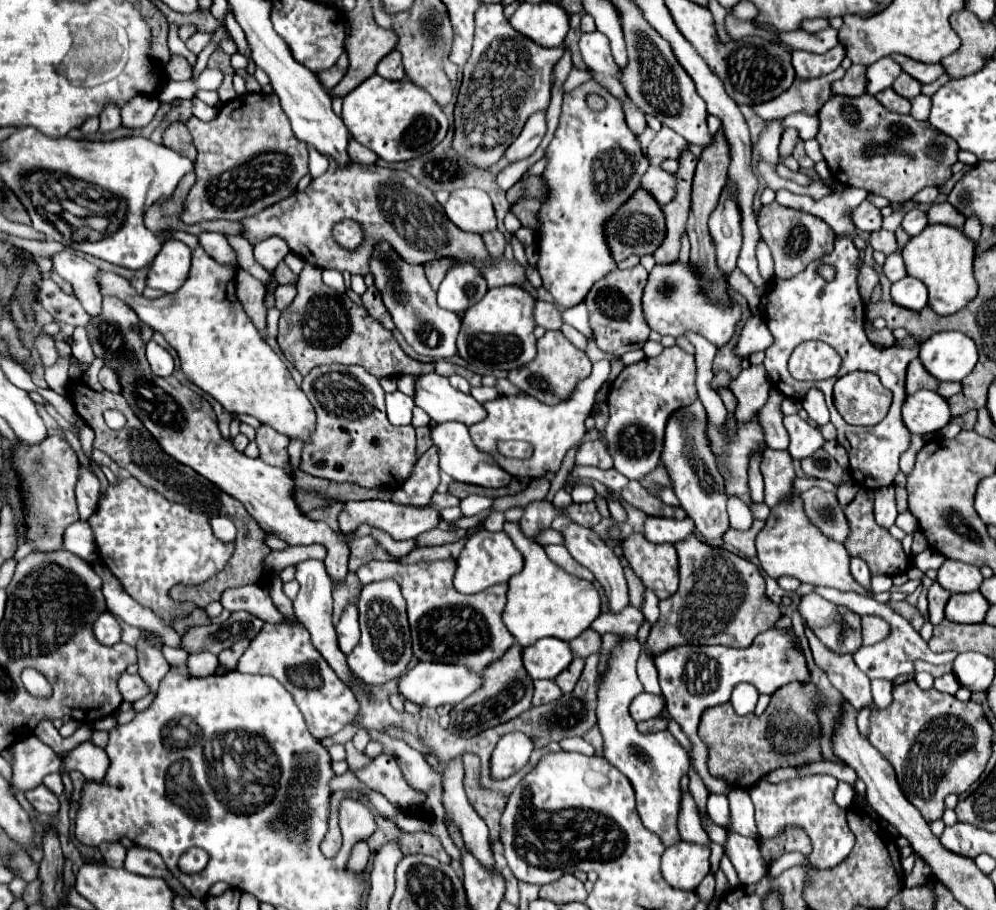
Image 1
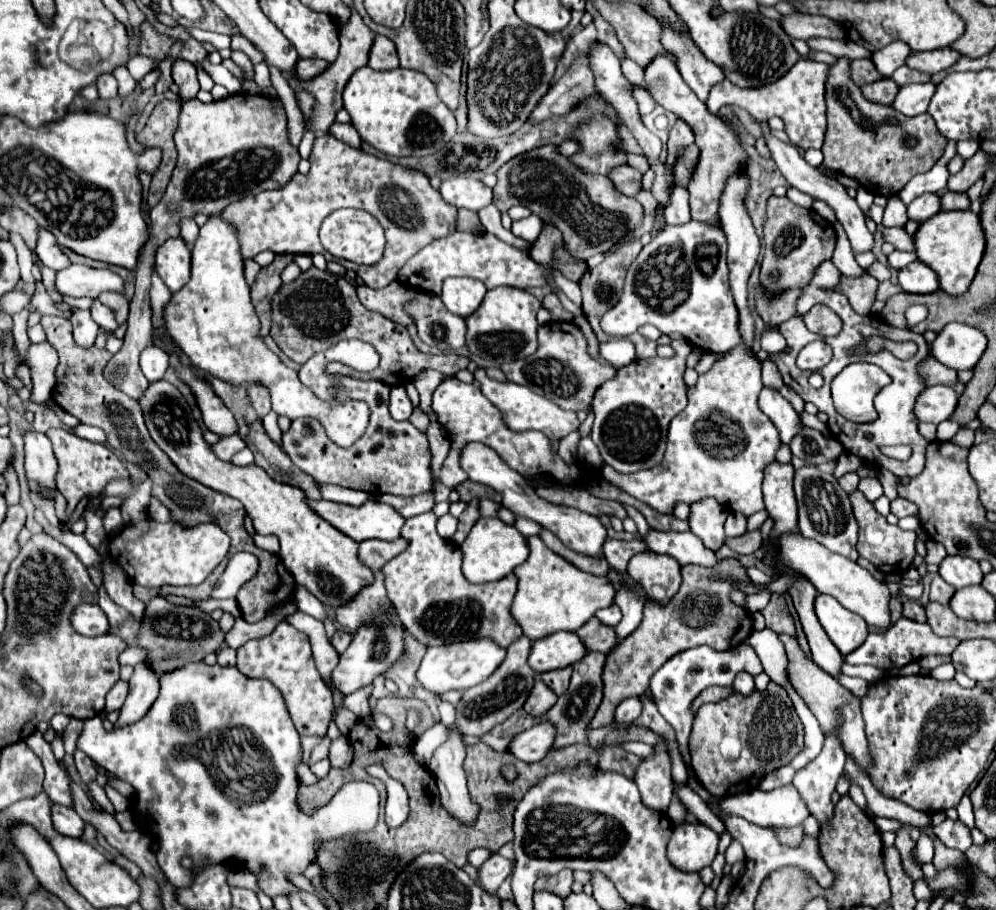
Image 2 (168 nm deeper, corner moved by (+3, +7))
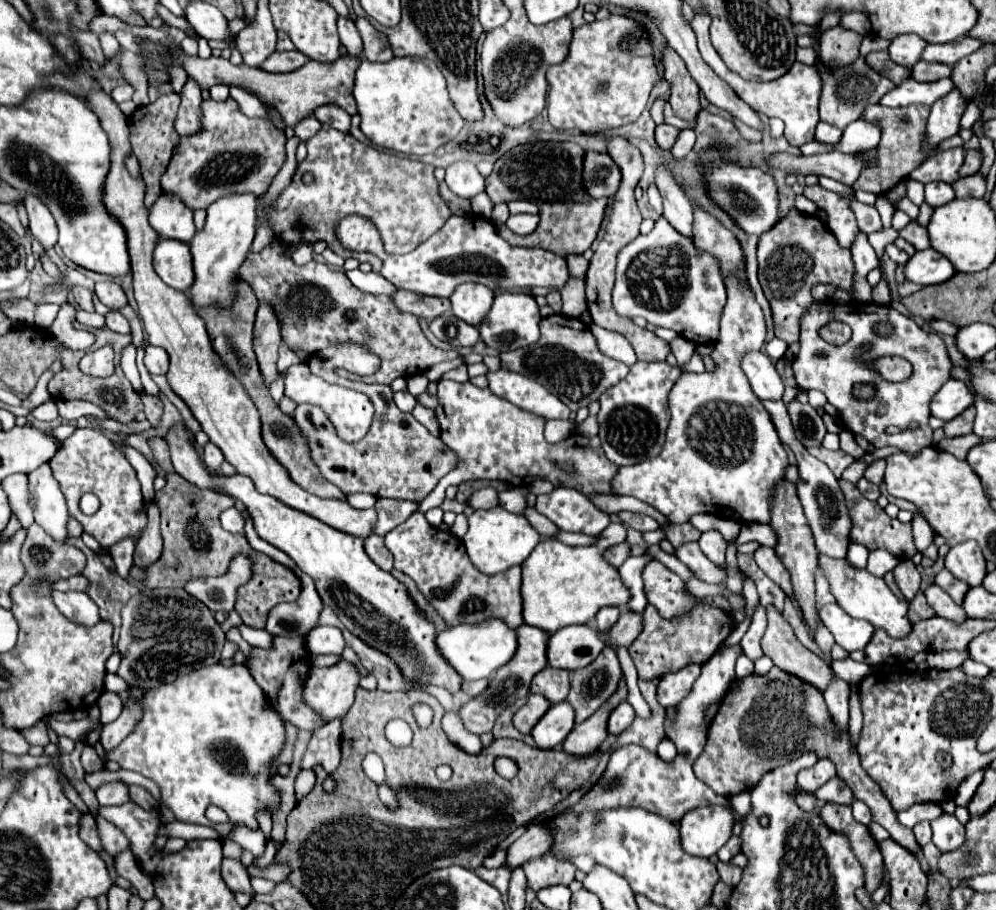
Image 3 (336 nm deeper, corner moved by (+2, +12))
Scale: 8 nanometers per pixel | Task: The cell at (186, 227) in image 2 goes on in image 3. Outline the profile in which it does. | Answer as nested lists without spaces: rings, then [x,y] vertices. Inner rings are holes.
[[[161,195],[149,209],[149,223],[159,235],[167,239],[179,239],[183,243],[189,243],[195,235],[193,211],[179,203],[179,199],[175,197]]]

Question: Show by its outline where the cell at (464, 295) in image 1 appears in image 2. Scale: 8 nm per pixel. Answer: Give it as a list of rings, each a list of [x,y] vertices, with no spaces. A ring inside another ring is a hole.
[[[446,278],[442,288],[442,302],[456,316],[470,316],[478,310],[486,294],[486,286],[474,278]]]

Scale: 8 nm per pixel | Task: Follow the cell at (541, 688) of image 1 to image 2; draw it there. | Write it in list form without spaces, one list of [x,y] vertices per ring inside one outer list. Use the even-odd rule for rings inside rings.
[[[538,680],[524,704],[524,710],[530,716],[542,716],[542,714],[546,714],[546,710],[552,708],[554,702],[556,702],[556,694],[544,682]]]

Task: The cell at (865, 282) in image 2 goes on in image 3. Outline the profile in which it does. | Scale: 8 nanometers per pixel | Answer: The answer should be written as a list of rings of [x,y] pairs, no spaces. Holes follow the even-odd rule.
[[[791,207],[791,211],[777,221],[771,231],[761,235],[757,259],[759,283],[773,311],[775,335],[785,339],[789,345],[799,339],[799,317],[803,315],[803,309],[811,305],[813,285],[831,283],[849,295],[855,291],[855,265],[851,253],[837,245],[835,235],[819,217],[807,217],[797,207]]]

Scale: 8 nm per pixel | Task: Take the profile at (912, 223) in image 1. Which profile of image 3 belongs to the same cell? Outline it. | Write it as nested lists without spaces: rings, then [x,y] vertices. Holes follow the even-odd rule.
[[[933,181],[933,183],[925,185],[925,203],[931,205],[933,209],[941,207],[953,199],[955,199],[955,193],[953,193],[953,187],[949,183]]]

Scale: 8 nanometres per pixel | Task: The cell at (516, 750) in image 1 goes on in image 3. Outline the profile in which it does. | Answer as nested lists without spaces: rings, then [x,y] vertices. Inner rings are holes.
[[[567,701],[551,705],[549,711],[533,727],[531,737],[535,739],[539,749],[553,749],[569,735],[569,731],[573,729],[573,719],[575,711],[571,711],[571,705]]]

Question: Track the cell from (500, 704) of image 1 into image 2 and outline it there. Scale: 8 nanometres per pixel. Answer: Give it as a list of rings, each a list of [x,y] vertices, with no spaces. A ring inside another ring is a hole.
[[[520,636],[508,646],[506,660],[496,668],[496,672],[490,678],[486,678],[486,682],[468,688],[464,692],[462,700],[456,704],[456,726],[460,728],[462,734],[482,736],[490,732],[490,728],[502,724],[510,714],[522,708],[536,682],[536,672],[528,666],[530,648],[532,648],[532,640],[528,636]]]

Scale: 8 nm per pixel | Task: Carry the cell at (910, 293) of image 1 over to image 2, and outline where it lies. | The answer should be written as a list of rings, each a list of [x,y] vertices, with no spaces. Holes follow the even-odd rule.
[[[914,260],[906,268],[902,268],[898,280],[904,292],[910,294],[930,294],[938,290],[938,276],[934,276],[934,270],[926,268],[926,264],[922,264],[920,260]]]

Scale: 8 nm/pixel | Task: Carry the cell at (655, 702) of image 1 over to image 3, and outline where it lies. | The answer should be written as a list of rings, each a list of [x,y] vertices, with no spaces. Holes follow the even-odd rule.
[[[623,701],[623,703],[611,713],[609,723],[607,723],[607,729],[609,729],[609,733],[619,735],[621,731],[625,731],[625,729],[633,723],[633,719],[635,719],[633,707],[631,707],[627,701]]]

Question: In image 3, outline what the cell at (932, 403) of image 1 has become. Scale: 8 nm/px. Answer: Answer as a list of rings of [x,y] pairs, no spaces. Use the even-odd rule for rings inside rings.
[[[949,379],[937,393],[935,397],[931,399],[931,415],[933,417],[939,417],[943,421],[951,421],[955,419],[959,413],[963,413],[969,405],[973,405],[973,397],[969,393],[969,389],[955,381],[955,379]]]

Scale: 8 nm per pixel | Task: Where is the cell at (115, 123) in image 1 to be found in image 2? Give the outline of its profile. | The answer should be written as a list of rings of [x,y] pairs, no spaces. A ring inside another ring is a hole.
[[[100,74],[96,80],[96,86],[98,86],[100,98],[114,98],[118,94],[118,84],[112,74]]]

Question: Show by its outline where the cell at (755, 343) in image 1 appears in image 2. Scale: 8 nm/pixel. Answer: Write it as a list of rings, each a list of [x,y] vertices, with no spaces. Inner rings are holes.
[[[766,330],[764,336],[762,336],[762,340],[760,340],[760,346],[768,354],[778,354],[778,352],[782,352],[786,348],[786,340],[784,340],[784,336],[780,332]]]

